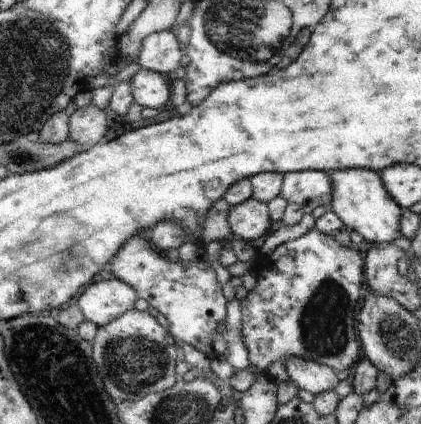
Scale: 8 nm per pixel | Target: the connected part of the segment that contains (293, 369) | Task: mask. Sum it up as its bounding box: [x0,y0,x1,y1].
[284,357,339,395]

